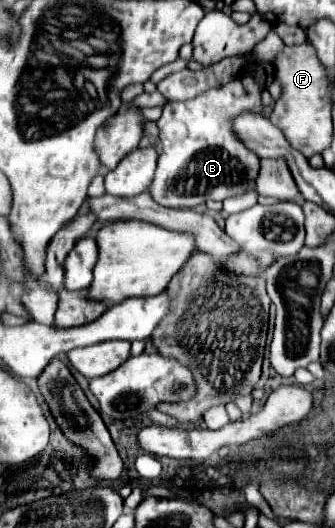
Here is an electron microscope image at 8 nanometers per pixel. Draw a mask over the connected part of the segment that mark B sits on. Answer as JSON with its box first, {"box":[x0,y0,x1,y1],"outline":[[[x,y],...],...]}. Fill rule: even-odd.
{"box":[150,73,262,209],"outline":[[[250,73],[238,75],[224,87],[210,89],[190,101],[166,103],[162,117],[156,121],[160,129],[162,153],[150,185],[150,195],[158,205],[192,209],[208,199],[224,201],[226,197],[254,189],[260,159],[248,151],[232,133],[230,119],[242,111],[262,113],[260,85]]]}

